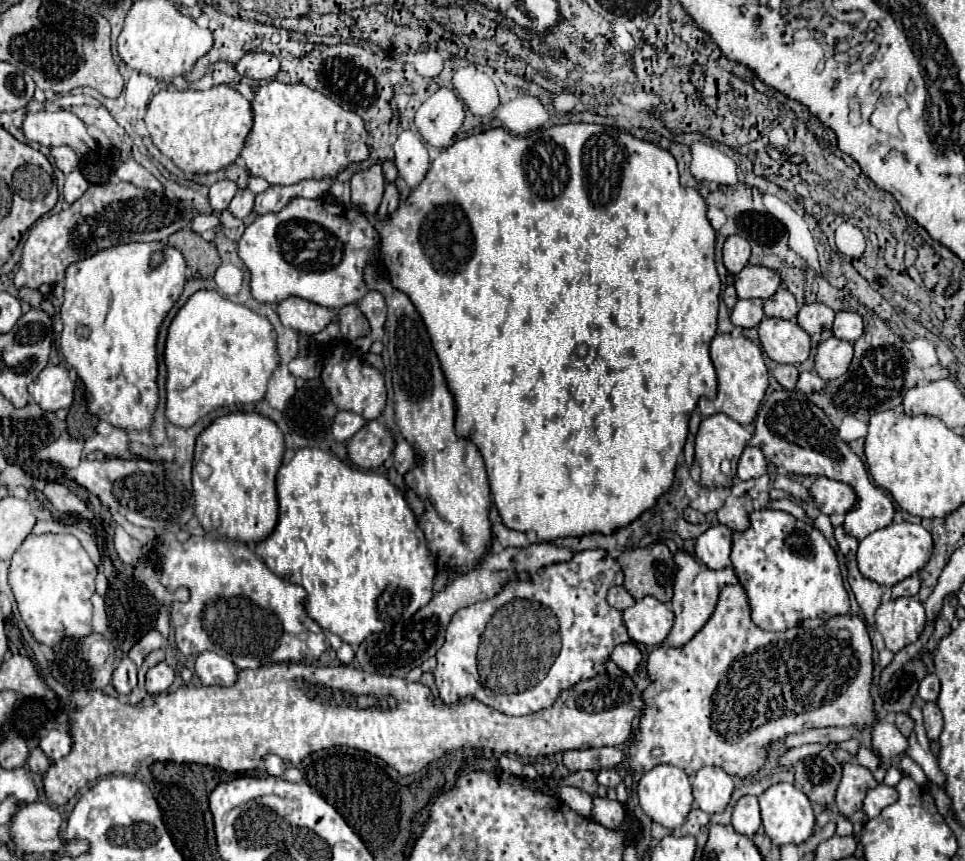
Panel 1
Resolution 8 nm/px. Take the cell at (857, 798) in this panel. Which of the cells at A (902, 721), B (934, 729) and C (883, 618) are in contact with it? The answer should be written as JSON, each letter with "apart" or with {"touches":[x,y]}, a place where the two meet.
{"A":"apart","B":"apart","C":"apart"}

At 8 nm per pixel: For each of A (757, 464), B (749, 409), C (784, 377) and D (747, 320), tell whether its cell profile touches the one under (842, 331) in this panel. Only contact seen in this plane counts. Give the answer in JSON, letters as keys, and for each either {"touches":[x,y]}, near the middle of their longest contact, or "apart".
{"A":"apart","B":"apart","C":"apart","D":"apart"}

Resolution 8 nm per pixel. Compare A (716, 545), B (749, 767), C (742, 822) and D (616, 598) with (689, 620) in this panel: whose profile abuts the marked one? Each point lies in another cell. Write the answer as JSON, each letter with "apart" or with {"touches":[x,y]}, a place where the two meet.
{"A":{"touches":[709,568]},"B":{"touches":[705,622]},"C":"apart","D":"apart"}

